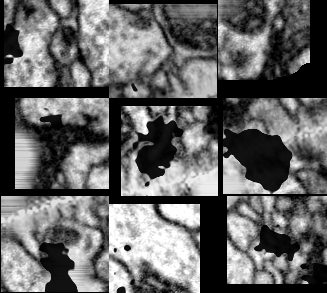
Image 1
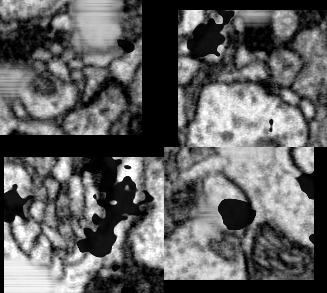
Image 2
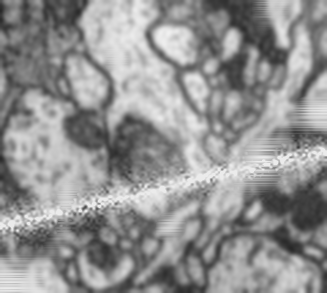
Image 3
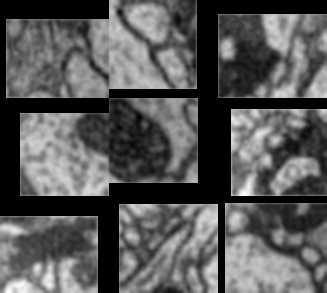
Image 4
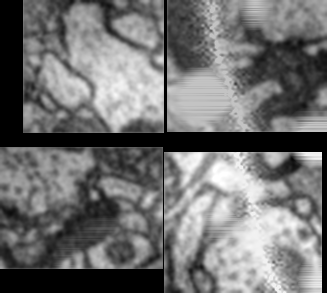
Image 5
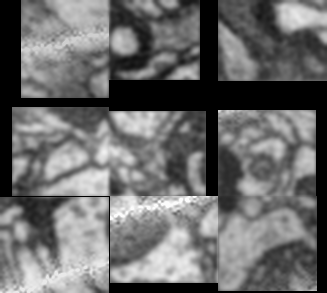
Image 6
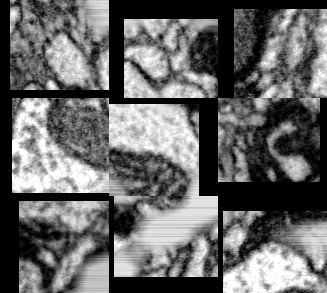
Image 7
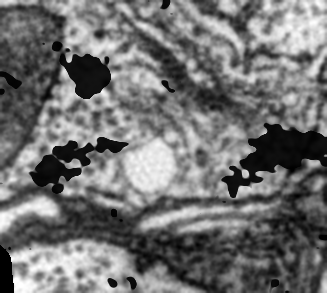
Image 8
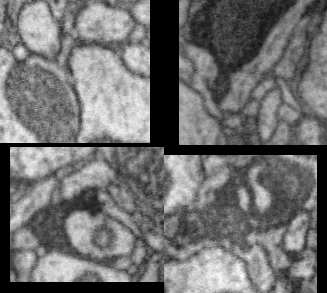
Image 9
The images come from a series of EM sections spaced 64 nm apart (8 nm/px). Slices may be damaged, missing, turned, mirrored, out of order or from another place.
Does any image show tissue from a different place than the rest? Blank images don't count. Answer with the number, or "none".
8

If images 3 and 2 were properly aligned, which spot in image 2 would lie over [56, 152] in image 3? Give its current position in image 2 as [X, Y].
[191, 266]

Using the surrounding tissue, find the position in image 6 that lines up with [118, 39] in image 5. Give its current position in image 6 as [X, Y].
[63, 176]

